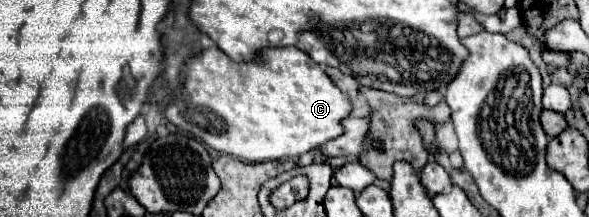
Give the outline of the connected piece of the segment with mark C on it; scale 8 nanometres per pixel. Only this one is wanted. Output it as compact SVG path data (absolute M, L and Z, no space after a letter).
M293 46L265 50L265 64L237 64L223 50L207 48L203 50L203 54L191 58L187 66L189 70L185 88L181 88L181 98L167 106L165 116L169 118L169 122L191 132L213 150L237 156L245 162L267 162L303 156L309 150L319 148L327 140L339 138L343 134L341 122L353 112L349 96L345 96L333 84L323 66L319 66L305 52Z

